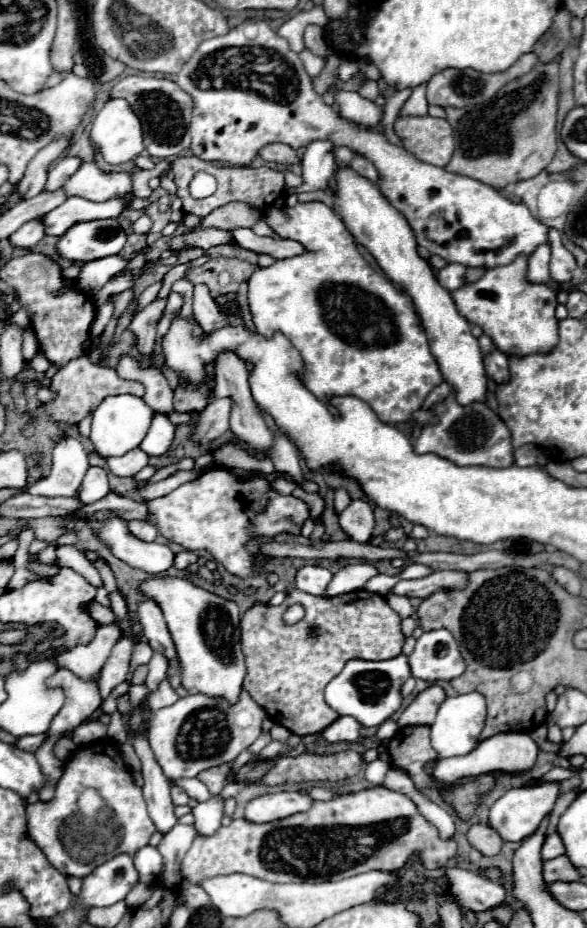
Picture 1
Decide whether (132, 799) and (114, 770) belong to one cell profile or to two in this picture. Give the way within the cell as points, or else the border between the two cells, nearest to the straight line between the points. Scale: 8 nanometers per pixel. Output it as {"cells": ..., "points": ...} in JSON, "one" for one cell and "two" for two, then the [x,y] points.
{"cells":"one","points":[[125,783]]}

